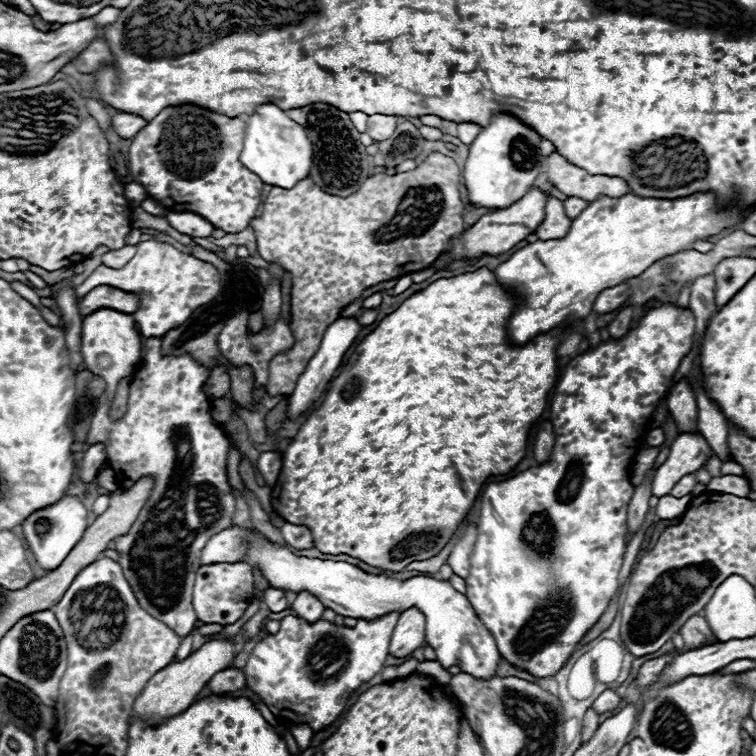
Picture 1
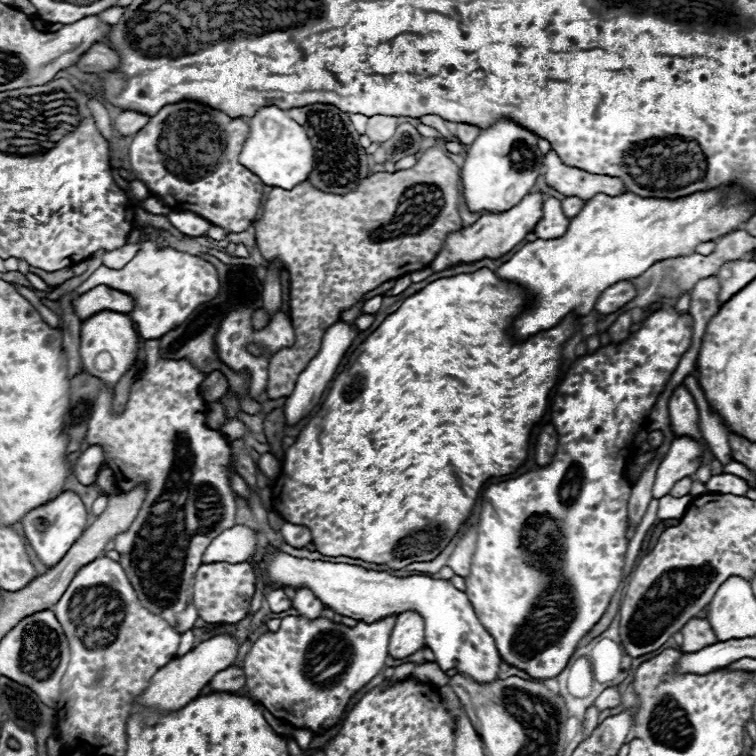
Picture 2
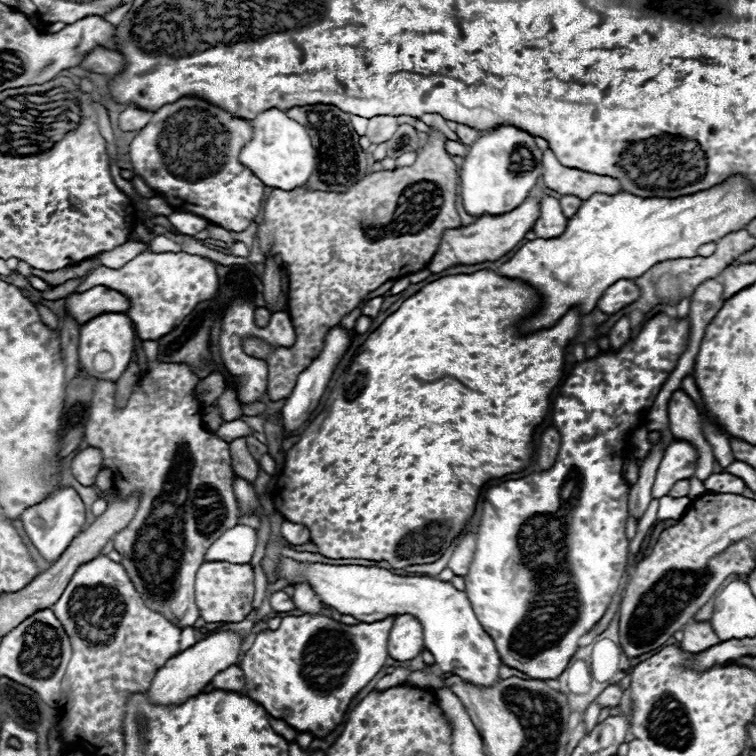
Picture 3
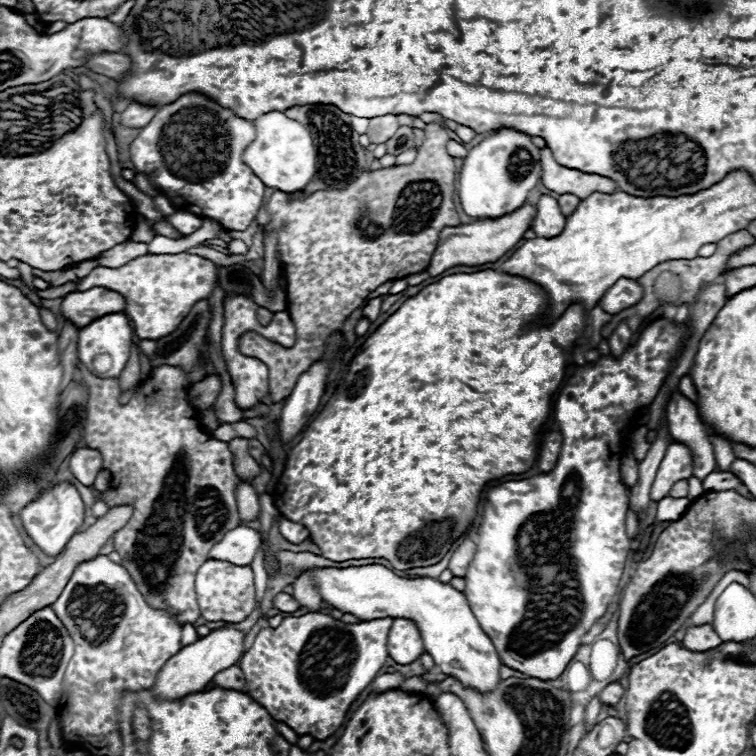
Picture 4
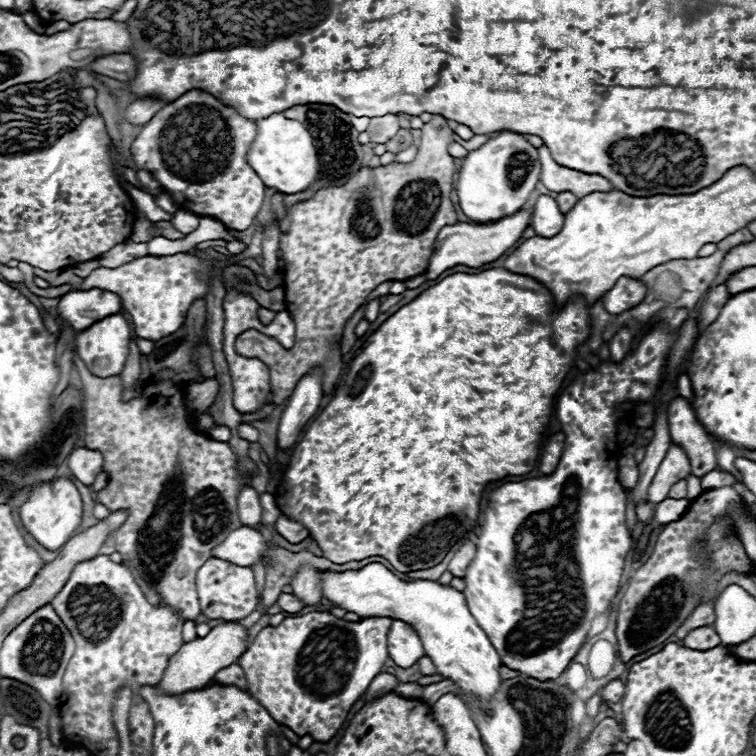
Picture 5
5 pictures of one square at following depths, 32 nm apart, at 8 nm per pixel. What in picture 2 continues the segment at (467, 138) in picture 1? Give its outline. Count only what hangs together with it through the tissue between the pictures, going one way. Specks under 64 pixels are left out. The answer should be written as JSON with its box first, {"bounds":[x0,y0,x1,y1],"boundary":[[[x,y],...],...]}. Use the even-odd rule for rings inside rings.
{"bounds":[456,124,480,144],"boundary":[[[458,124],[458,128],[456,128],[456,136],[458,136],[458,140],[462,142],[462,144],[472,144],[476,138],[478,138],[478,134],[480,134],[480,128],[476,128],[476,126],[470,126],[470,124]]]}

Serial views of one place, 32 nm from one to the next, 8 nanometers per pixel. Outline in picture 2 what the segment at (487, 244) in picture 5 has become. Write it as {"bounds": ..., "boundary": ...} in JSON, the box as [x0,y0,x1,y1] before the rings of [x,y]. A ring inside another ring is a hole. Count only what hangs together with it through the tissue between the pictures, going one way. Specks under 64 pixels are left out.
{"bounds":[430,194,542,272],"boundary":[[[540,194],[524,196],[524,202],[516,204],[512,210],[506,210],[500,214],[482,214],[472,226],[466,226],[458,232],[450,232],[446,236],[440,252],[430,262],[430,268],[434,272],[442,272],[458,262],[470,264],[470,262],[478,262],[484,258],[496,260],[496,258],[504,256],[506,252],[510,252],[518,242],[522,242],[526,238],[528,232],[534,230],[536,222],[540,220],[540,214],[542,214],[542,196]]]}

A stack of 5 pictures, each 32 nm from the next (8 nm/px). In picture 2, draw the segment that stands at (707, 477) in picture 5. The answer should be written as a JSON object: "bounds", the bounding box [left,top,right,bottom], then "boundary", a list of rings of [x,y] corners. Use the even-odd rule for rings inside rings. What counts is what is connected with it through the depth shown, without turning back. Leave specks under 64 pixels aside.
{"bounds":[706,474,748,496],"boundary":[[[716,474],[710,476],[710,480],[706,482],[706,488],[710,492],[722,492],[722,494],[736,494],[736,496],[744,496],[748,490],[748,484],[732,474]]]}

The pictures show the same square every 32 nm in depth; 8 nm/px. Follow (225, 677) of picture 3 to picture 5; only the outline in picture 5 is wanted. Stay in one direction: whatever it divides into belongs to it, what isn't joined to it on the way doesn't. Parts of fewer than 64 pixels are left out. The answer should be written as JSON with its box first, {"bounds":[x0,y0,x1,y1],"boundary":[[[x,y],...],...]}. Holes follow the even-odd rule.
{"bounds":[214,662,246,688],"boundary":[[[234,662],[234,664],[230,664],[230,666],[226,666],[224,670],[218,670],[216,672],[216,676],[214,676],[214,680],[216,682],[220,682],[220,684],[234,684],[234,686],[238,686],[238,688],[246,688],[246,678],[244,678],[244,670]]]}

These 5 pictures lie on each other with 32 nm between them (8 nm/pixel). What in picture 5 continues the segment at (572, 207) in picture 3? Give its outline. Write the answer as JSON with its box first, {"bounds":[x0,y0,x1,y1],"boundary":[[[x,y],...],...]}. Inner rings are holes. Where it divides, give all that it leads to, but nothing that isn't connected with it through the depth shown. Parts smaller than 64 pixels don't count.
{"bounds":[556,192,576,214],"boundary":[[[560,192],[558,196],[556,196],[556,202],[558,202],[558,206],[560,206],[560,210],[566,214],[574,204],[576,204],[576,196],[572,194],[572,192]]]}

